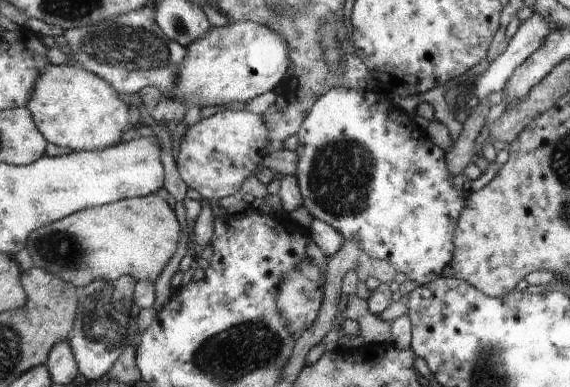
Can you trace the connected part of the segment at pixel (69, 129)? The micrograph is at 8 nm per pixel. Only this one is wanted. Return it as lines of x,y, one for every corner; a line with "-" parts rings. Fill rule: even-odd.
73,62
51,64
41,74
28,107
49,142
75,151
93,151
119,144
127,128
129,110
112,83

